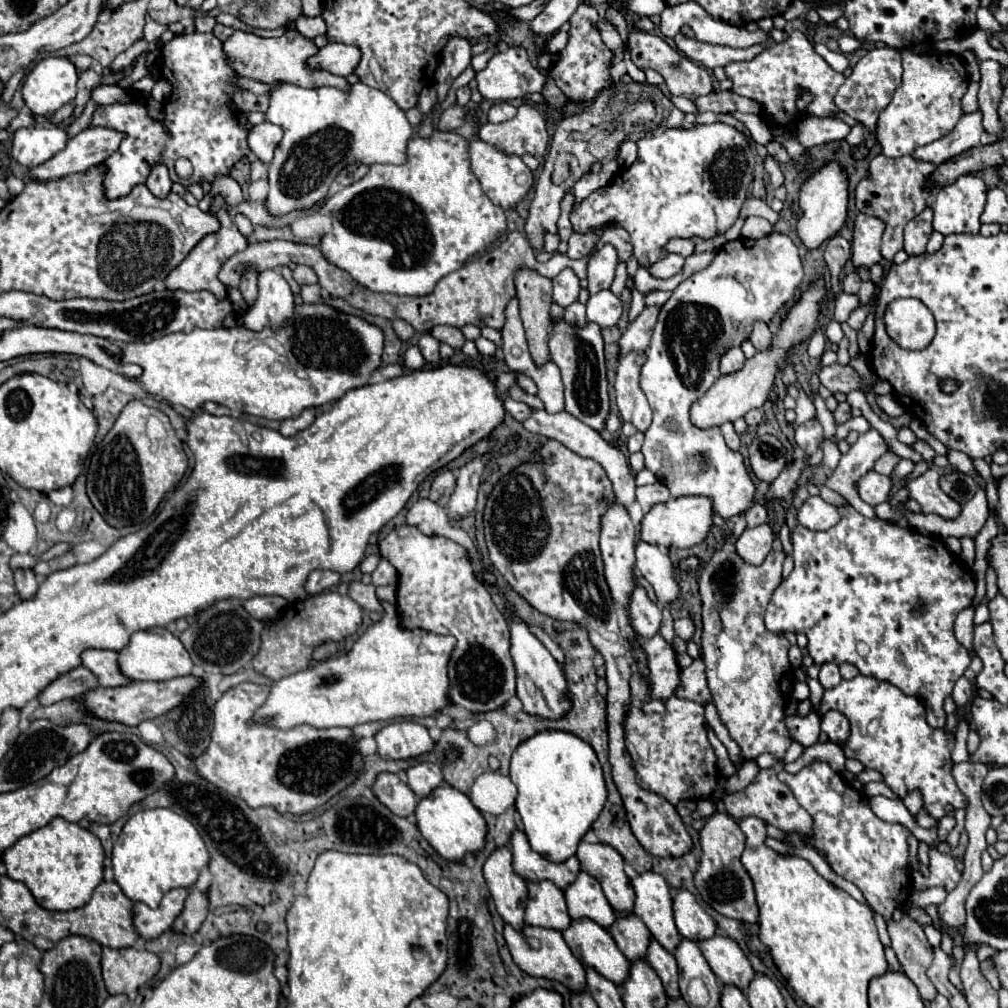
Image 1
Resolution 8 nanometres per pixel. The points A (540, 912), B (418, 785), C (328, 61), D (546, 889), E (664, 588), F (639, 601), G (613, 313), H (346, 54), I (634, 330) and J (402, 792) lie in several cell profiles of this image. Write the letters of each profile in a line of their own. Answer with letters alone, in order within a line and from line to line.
A D
B
C H
E
F
G
I
J

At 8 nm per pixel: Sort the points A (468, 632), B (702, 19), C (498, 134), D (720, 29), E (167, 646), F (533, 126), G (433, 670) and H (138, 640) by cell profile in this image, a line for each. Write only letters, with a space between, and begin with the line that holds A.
A
B D
C F
E H
G

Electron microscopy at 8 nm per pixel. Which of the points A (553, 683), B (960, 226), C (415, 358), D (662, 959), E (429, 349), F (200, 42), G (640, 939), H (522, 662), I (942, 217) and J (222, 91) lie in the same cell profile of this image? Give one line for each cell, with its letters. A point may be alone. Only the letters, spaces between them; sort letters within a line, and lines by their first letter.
A H
B I
C
D
E
F J
G

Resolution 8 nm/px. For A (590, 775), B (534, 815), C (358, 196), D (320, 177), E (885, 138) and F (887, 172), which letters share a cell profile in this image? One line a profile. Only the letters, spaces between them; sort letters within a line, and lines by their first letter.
A B
C
D
E
F

